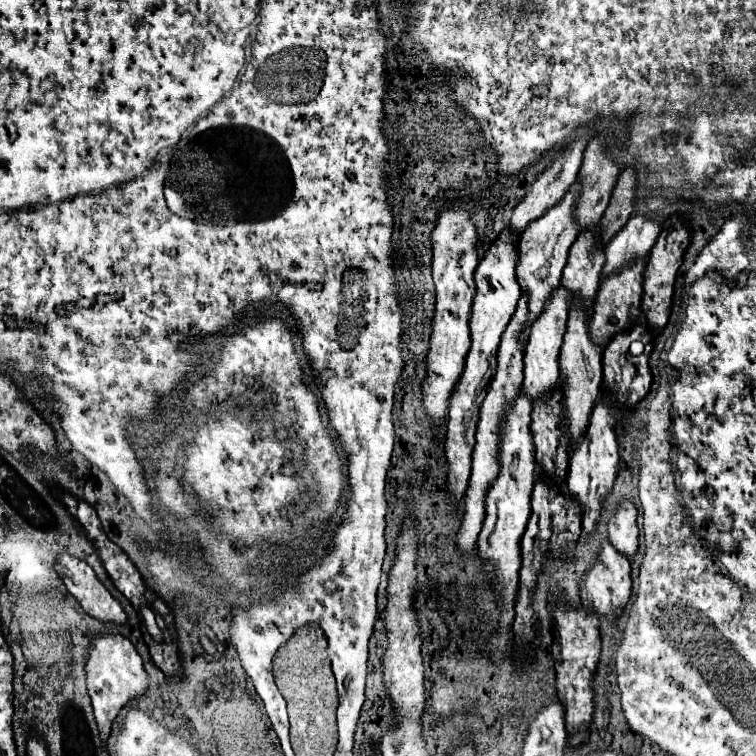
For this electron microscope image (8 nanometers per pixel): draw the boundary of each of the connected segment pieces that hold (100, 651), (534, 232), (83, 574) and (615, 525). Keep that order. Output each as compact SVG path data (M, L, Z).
M100 634L94 638L90 656L86 662L86 674L88 674L86 684L88 684L88 692L92 698L100 738L102 738L102 744L106 744L110 730L112 730L112 722L118 716L118 712L130 700L140 698L148 692L148 674L144 670L142 658L136 652L136 648L132 646L132 642L120 634Z
M576 184L572 186L572 190L568 190L566 200L562 200L560 204L550 208L548 214L544 214L542 218L534 220L526 228L526 232L522 234L522 238L518 242L516 278L518 278L522 292L528 296L528 320L520 332L520 340L524 344L528 342L532 322L542 314L542 310L544 310L546 302L552 298L554 290L560 288L560 278L562 278L562 270L568 260L568 250L578 236L578 224L574 222L574 190L578 190Z
M58 556L56 572L64 580L68 592L80 602L80 606L100 622L126 624L128 616L120 602L106 590L106 586L96 578L94 570L72 556Z
M624 500L620 510L610 520L610 544L624 554L626 558L634 558L638 552L638 526L636 526L636 508L632 502Z

